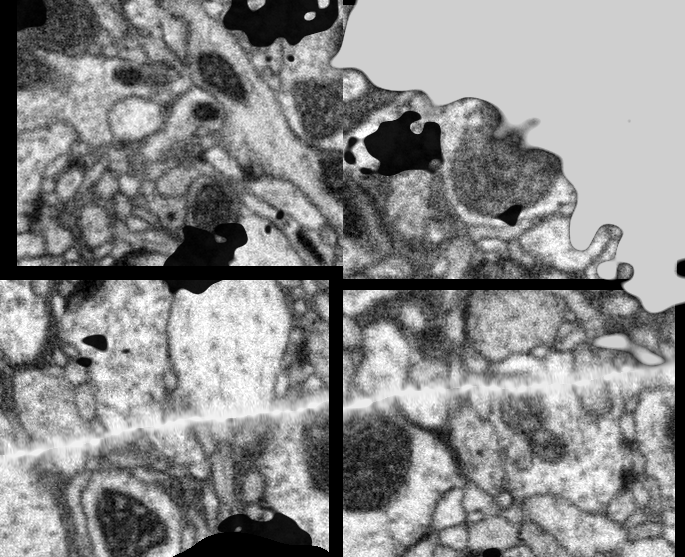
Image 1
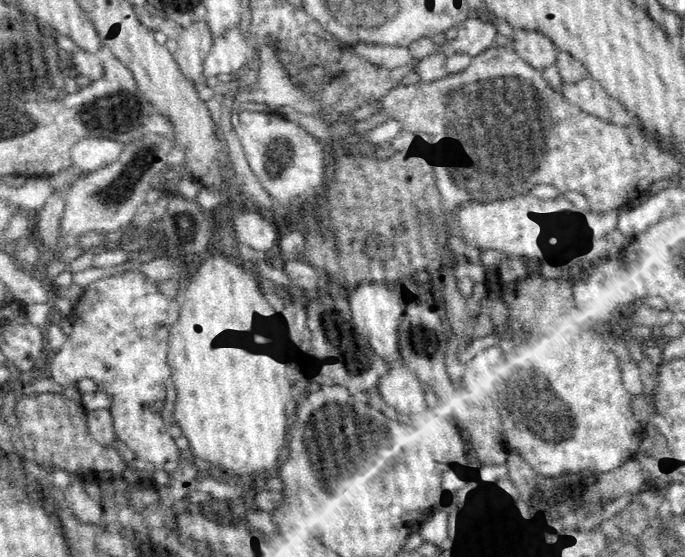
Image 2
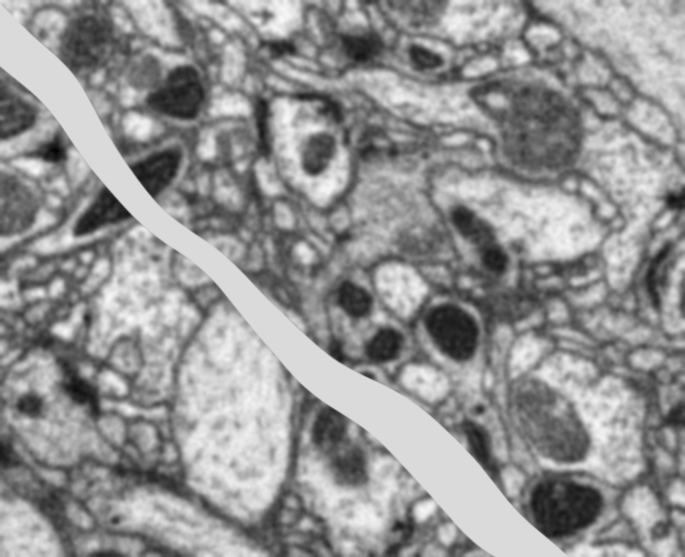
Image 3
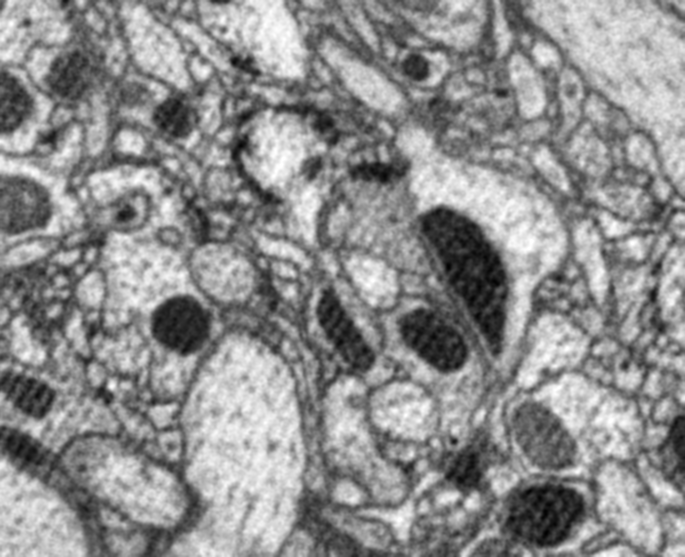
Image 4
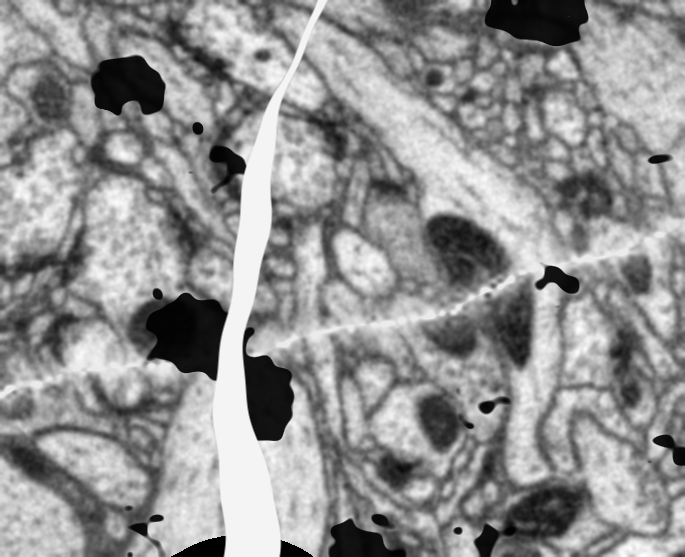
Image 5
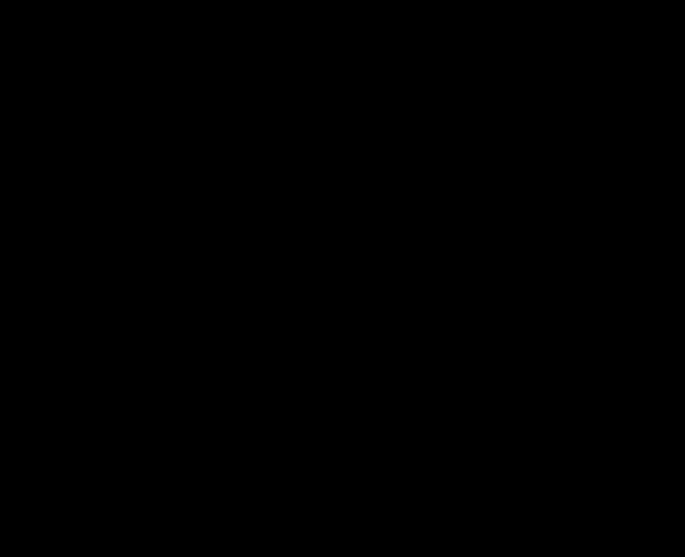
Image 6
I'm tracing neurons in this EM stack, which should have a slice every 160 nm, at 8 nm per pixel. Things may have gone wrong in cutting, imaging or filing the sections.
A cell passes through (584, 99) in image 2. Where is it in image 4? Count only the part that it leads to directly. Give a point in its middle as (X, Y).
(641, 154)

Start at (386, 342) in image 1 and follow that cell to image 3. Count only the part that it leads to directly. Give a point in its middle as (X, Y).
(399, 284)

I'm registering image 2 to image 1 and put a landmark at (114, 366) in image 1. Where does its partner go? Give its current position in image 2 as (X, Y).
(119, 382)

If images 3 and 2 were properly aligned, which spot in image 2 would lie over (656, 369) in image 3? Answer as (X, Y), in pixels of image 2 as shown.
(648, 344)

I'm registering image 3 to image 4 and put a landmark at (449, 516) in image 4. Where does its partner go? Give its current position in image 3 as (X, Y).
(427, 538)

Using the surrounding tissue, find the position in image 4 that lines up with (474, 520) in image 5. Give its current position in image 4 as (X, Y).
(465, 521)

